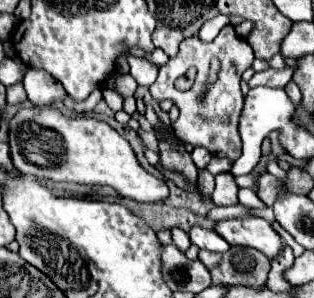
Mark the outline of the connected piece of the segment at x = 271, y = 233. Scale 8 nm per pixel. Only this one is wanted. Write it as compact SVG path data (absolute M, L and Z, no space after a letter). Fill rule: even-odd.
M263 218L247 220L221 220L215 224L215 232L221 234L229 244L249 246L263 252L269 260L283 252L281 236Z

